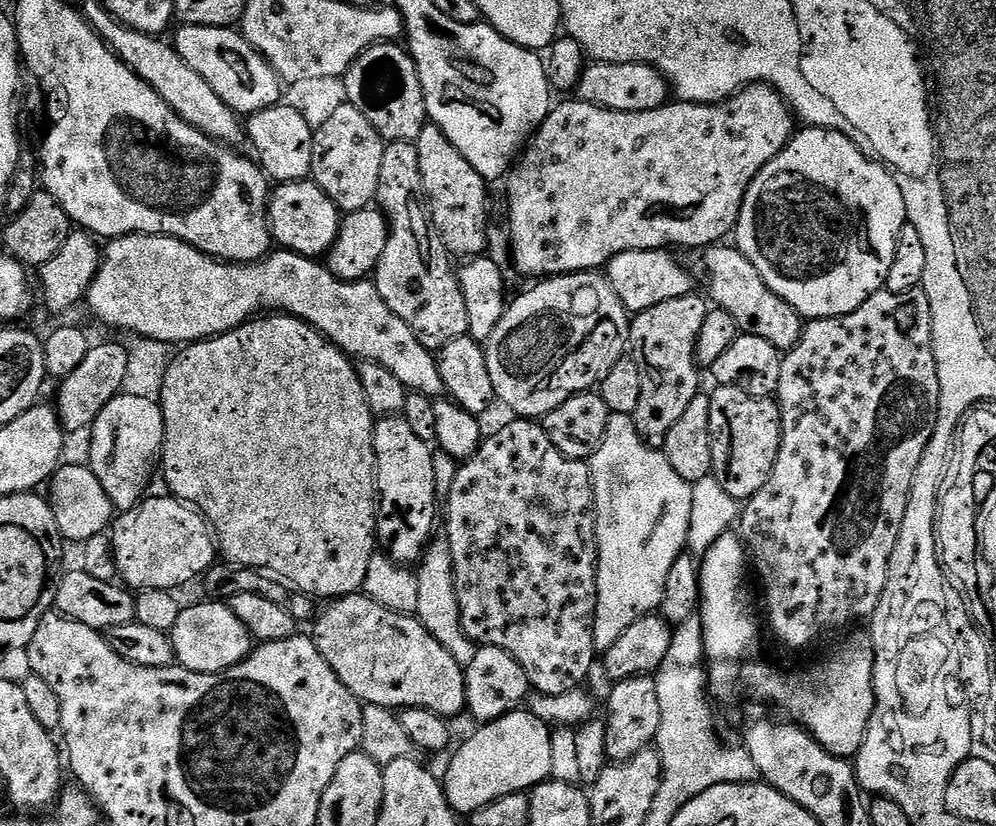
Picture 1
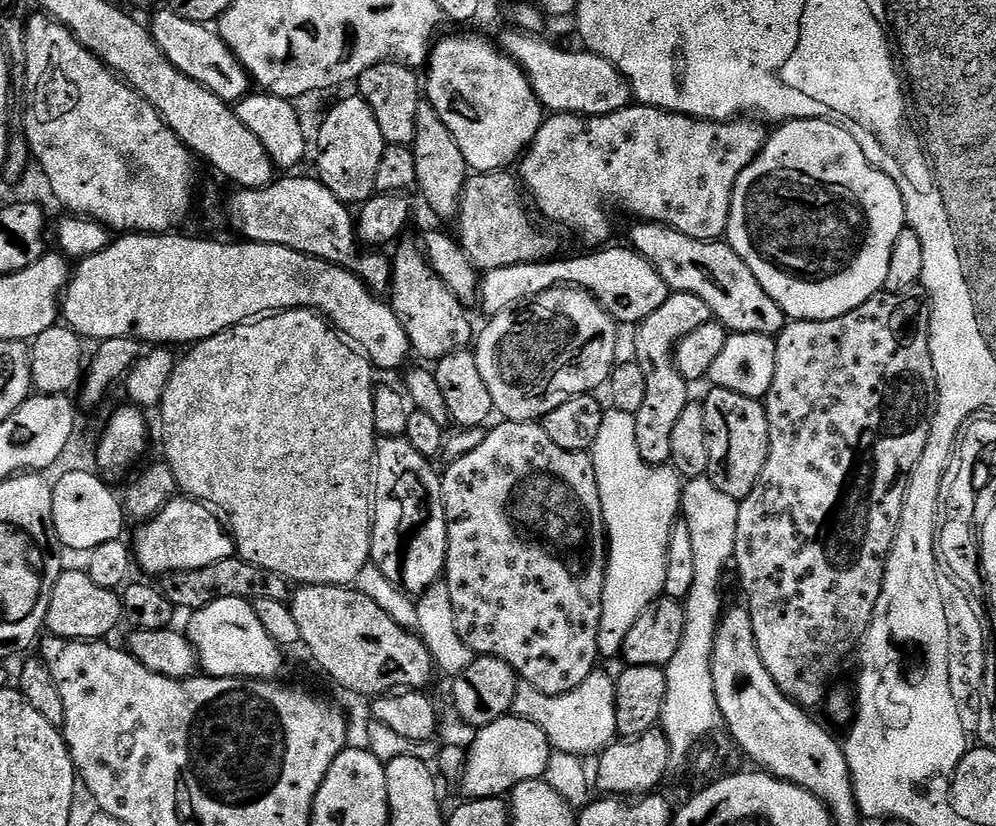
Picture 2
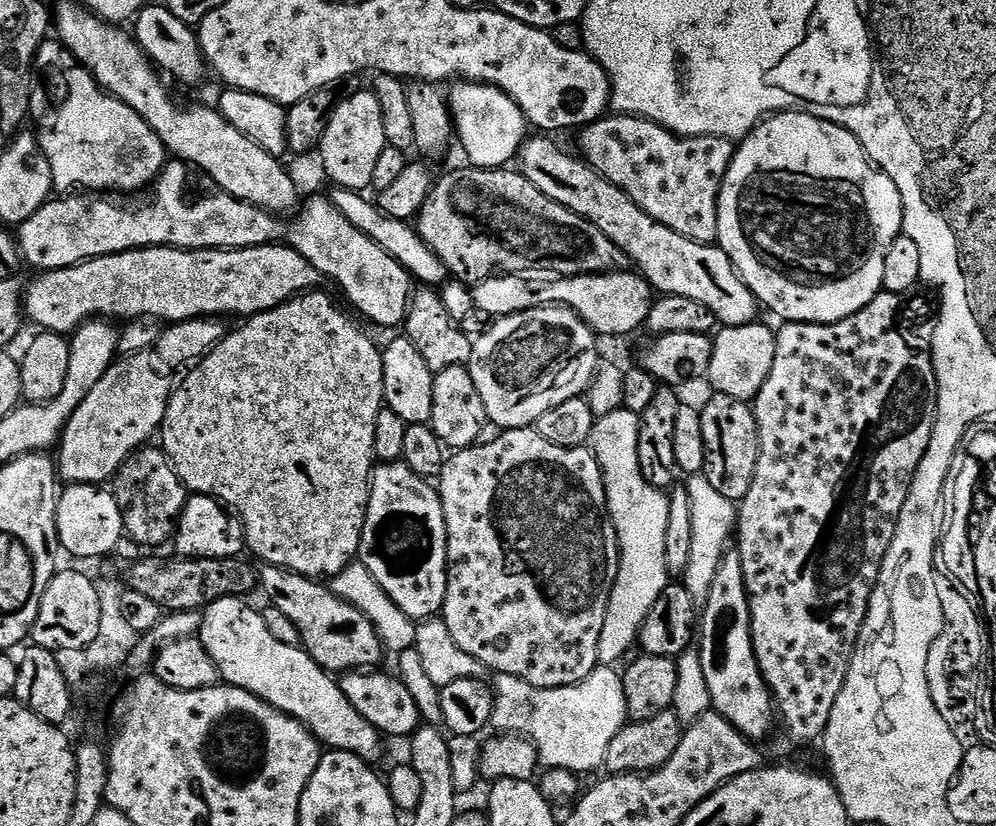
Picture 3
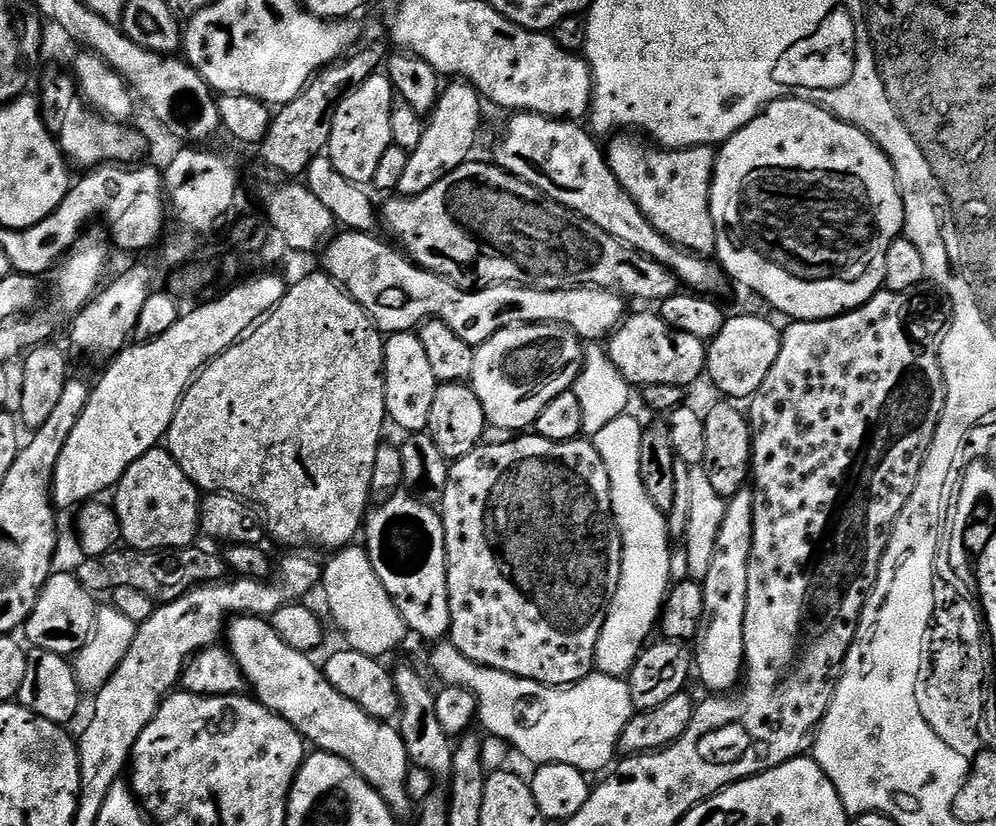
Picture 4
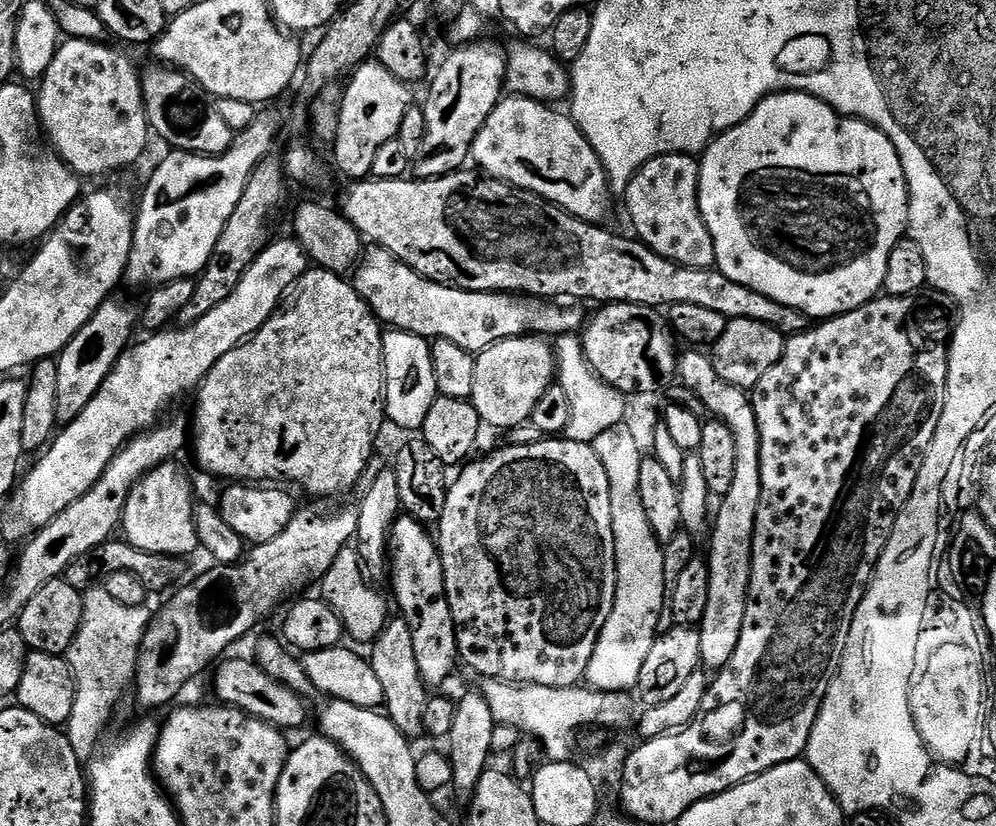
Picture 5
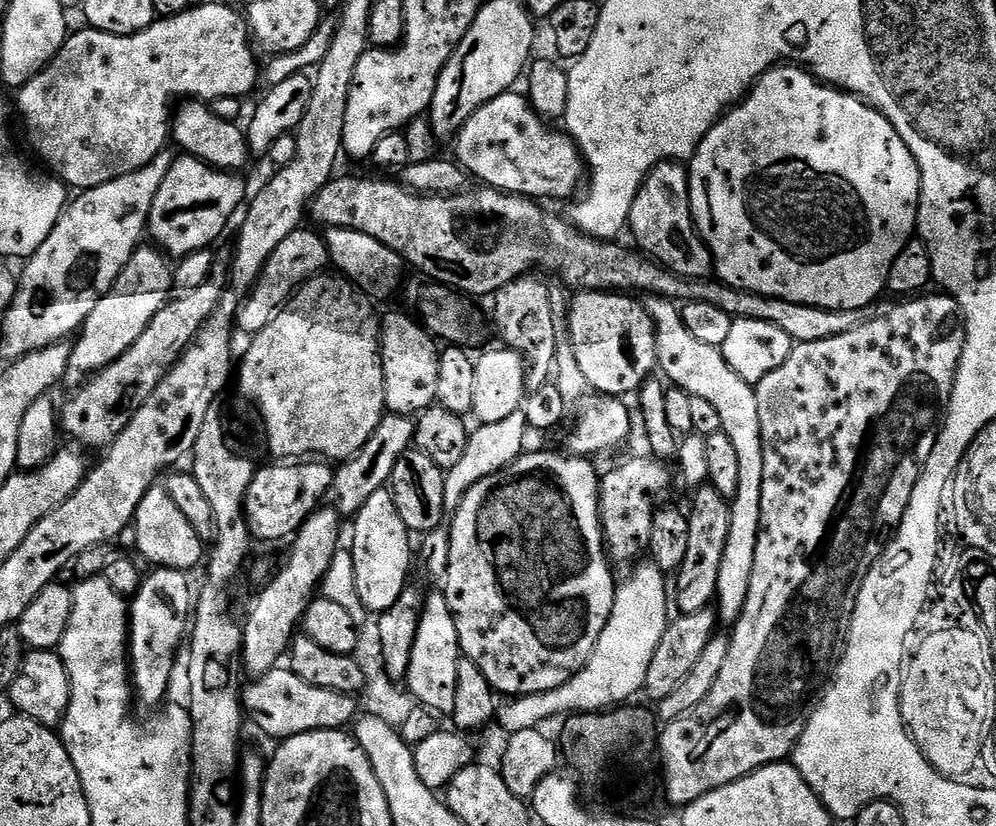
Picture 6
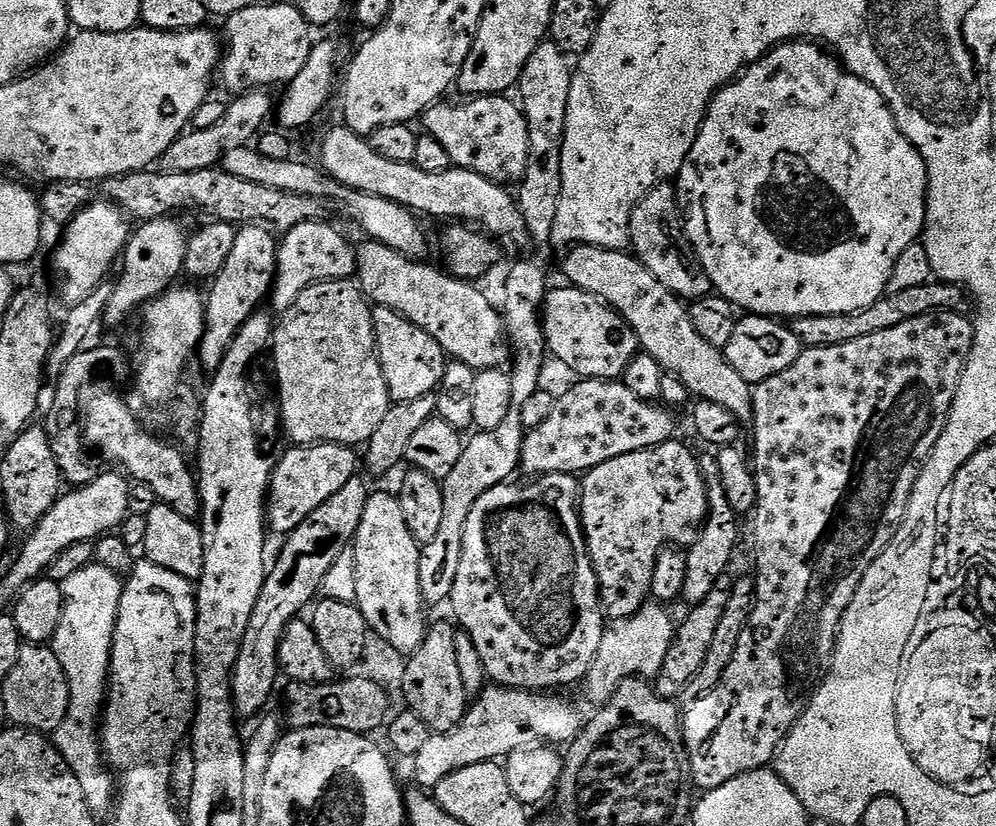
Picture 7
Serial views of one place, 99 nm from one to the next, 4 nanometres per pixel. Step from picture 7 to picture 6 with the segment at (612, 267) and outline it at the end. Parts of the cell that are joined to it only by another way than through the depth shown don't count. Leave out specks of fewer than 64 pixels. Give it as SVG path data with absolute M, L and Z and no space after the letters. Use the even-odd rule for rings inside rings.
M648 296L643 301L644 309L650 314L650 318L656 324L656 341L658 342L658 368L662 373L664 371L663 379L669 385L682 388L689 396L697 396L703 398L706 402L710 402L710 406L714 406L714 410L718 410L718 418L722 418L722 426L720 431L726 434L726 438L730 438L730 442L734 445L734 450L738 454L738 490L734 494L734 498L730 502L730 535L726 538L726 550L722 554L722 566L718 569L718 590L716 591L716 599L714 607L718 613L718 620L721 625L728 624L727 626L735 625L736 620L742 614L744 604L746 602L746 594L750 590L750 574L754 574L754 550L758 546L758 530L762 522L762 458L764 451L762 450L762 422L758 422L758 398L756 397L756 390L753 385L746 383L742 378L738 378L738 374L734 374L734 370L730 370L730 366L726 362L726 358L720 352L720 349L714 346L706 346L698 338L690 335L690 330L686 330L686 322L682 322L682 314L680 308L671 300L663 300L661 296Z

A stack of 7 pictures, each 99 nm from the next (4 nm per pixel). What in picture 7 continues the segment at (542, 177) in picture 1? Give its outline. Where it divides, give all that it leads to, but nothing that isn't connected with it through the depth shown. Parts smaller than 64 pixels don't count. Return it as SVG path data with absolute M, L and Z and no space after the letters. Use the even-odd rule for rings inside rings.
M665 182L651 188L633 210L628 225L632 235L631 247L636 247L636 259L650 270L650 274L654 274L654 278L658 278L658 282L662 282L662 286L685 302L700 300L713 291L710 278L688 240L686 216L675 183Z

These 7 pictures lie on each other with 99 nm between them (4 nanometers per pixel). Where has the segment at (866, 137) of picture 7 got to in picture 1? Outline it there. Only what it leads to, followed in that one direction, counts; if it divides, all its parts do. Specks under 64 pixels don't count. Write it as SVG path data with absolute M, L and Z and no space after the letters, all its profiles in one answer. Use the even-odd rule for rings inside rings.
M808 126L803 130L797 131L791 142L756 175L754 182L750 182L740 207L740 217L734 229L734 237L736 236L734 244L751 262L754 270L758 270L758 274L762 274L762 282L766 282L766 286L770 290L774 290L774 294L778 294L778 298L782 298L787 304L794 306L796 313L803 316L805 321L810 321L850 314L854 310L858 310L858 306L862 306L862 302L866 302L866 298L870 298L887 285L890 266L894 263L898 234L907 221L908 211L906 202L902 198L902 190L898 190L898 182L894 182L892 175L881 164L876 163L866 154L862 154L862 150L858 150L858 146L854 142L850 142L850 138L829 128Z

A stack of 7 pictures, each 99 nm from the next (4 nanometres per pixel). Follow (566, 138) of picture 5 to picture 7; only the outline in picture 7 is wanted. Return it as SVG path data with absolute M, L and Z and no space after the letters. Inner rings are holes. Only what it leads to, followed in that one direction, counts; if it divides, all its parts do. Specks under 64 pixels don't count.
M504 94L477 96L457 108L449 102L437 102L422 117L423 131L442 142L455 167L482 174L495 184L515 185L527 170L528 128L521 105L508 99L512 98Z

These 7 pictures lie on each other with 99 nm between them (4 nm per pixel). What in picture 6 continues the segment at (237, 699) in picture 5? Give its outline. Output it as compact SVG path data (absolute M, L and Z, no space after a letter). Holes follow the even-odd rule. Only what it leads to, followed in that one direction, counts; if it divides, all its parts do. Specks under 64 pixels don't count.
M288 666L271 668L265 676L249 679L242 688L245 713L251 719L253 716L257 726L266 735L273 736L276 742L307 732L347 729L357 719L356 702L356 696L342 694L338 690L322 690L322 686L310 686L310 682L302 682L302 678L298 678L298 674L294 674Z

